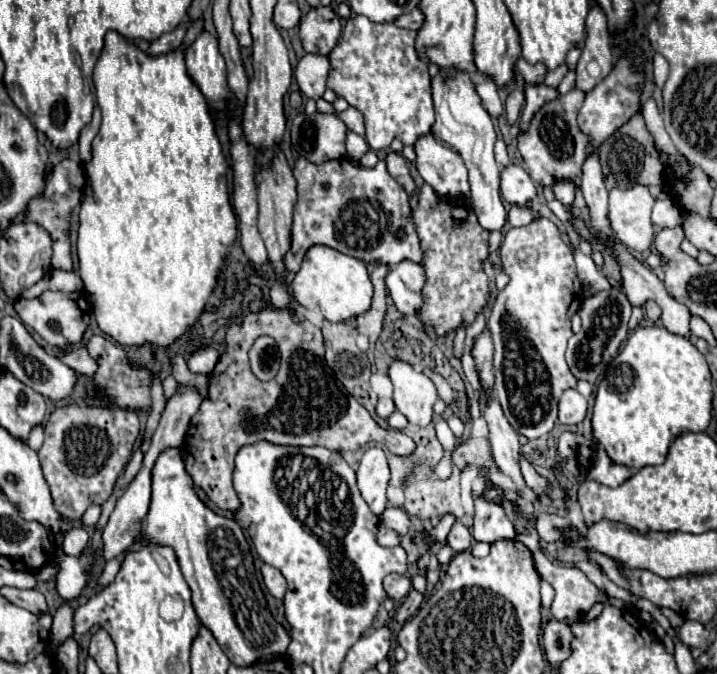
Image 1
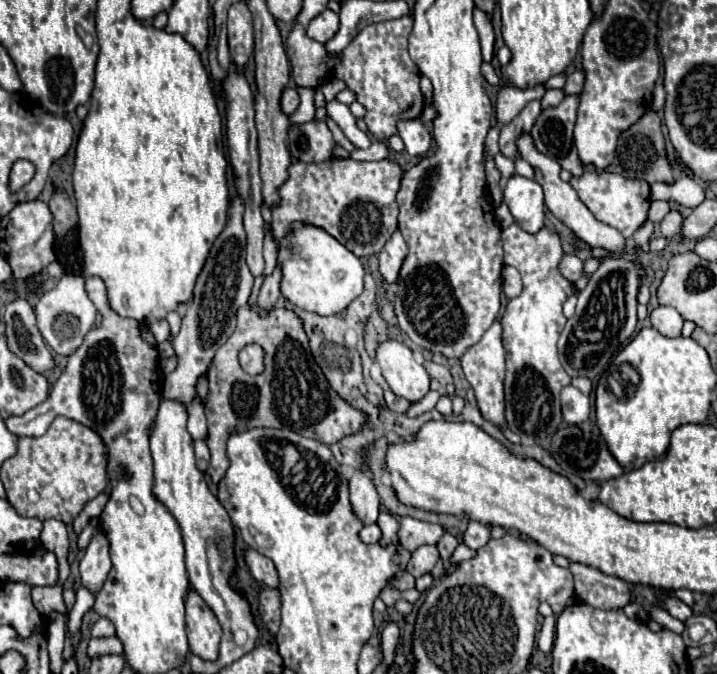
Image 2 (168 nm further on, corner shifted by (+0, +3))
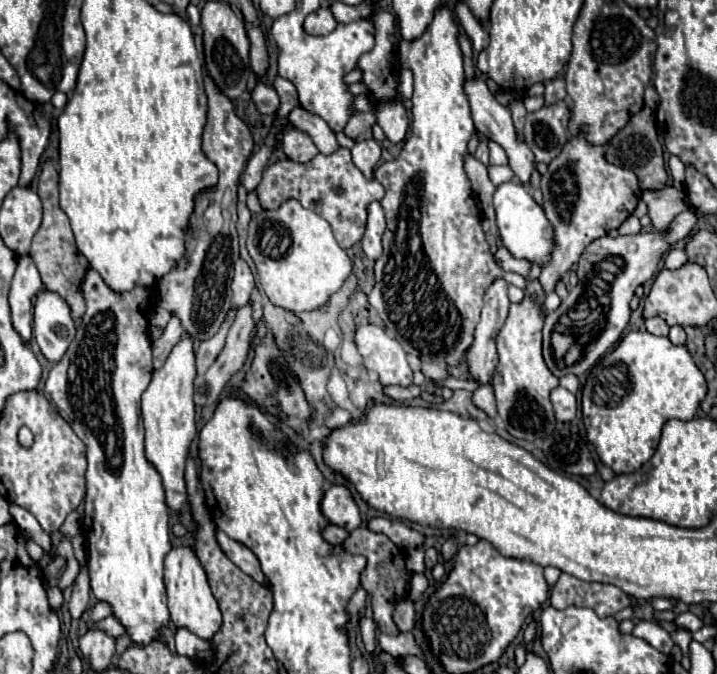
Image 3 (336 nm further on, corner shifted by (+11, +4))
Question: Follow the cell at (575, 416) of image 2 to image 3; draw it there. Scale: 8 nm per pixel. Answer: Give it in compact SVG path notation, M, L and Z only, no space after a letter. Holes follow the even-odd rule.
M555 387L551 393L551 403L557 421L573 421L577 415L577 399L565 387Z

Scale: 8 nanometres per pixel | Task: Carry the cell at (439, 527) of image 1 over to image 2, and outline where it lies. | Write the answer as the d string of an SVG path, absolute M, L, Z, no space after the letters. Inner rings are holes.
M408 516L400 518L398 538L400 538L400 544L408 552L414 552L418 546L424 546L424 544L438 544L442 534L444 530L438 524L428 524L416 518L408 518Z

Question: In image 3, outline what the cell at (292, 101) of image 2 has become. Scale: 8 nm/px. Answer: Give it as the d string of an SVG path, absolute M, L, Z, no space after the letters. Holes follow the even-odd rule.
M257 83L257 87L253 89L253 103L261 115L277 115L281 99L273 87Z

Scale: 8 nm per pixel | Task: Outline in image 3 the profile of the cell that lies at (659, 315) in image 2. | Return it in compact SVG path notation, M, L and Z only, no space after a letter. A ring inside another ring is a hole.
M649 317L649 319L645 319L645 329L651 335L661 335L661 337L669 335L669 325L661 317Z

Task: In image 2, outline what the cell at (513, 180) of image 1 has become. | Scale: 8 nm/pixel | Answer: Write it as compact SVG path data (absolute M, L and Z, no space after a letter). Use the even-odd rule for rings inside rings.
M518 174L508 178L504 186L504 202L516 224L528 234L536 234L536 230L544 228L544 196L542 186L536 180Z

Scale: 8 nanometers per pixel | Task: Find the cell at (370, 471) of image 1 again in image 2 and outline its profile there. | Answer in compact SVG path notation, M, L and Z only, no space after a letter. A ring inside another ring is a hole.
M356 472L350 478L350 506L352 512L364 522L364 524L374 524L378 518L378 510L380 510L380 496L374 488L374 484L370 482L370 478L364 472Z

